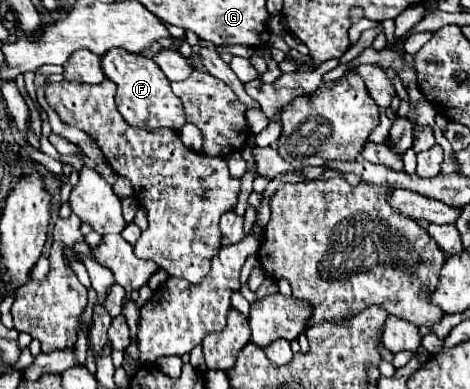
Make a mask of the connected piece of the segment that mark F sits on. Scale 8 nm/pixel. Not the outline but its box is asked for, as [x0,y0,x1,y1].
[102,49,186,129]

